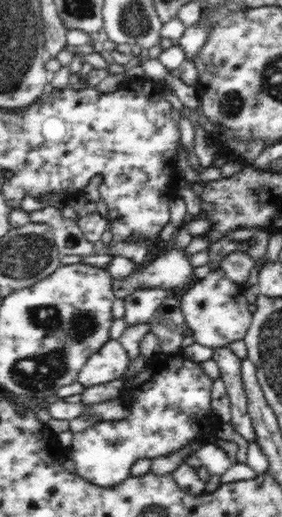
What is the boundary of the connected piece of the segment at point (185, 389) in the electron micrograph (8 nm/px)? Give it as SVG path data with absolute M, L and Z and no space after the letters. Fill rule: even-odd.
M170 353L156 354L156 360L152 362L152 370L140 371L133 381L126 381L123 386L122 398L119 401L131 410L128 418L100 421L82 432L73 433L68 452L70 458L74 460L75 472L99 487L113 487L124 482L131 475L131 466L134 466L138 458L149 458L151 461L160 456L168 456L172 452L186 448L186 444L198 438L201 439L200 448L188 457L190 461L188 460L187 465L196 471L200 466L204 466L211 475L222 476L232 466L232 461L228 453L219 447L214 439L208 438L208 434L202 434L203 418L213 414L211 409L212 382L213 380L200 369L200 363L184 360L180 358L180 353L174 354L174 358Z

